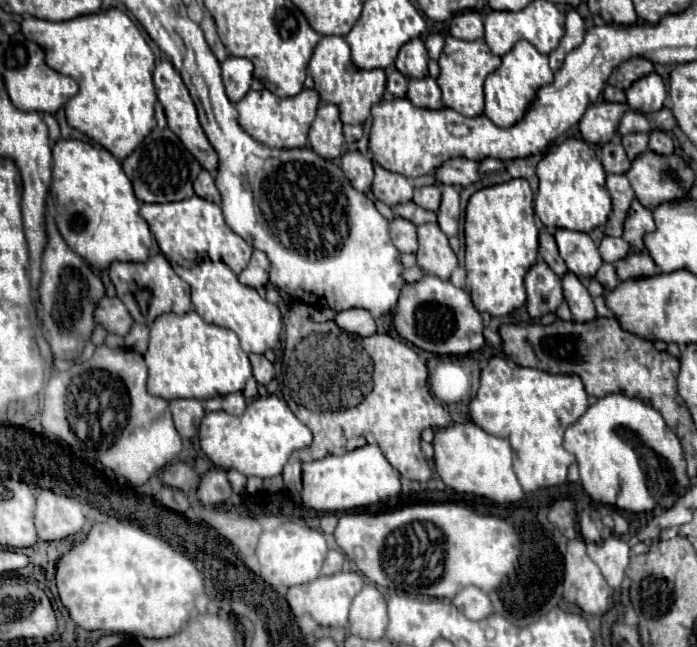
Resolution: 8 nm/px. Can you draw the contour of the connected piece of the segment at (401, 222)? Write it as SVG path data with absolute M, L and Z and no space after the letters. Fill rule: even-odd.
M404 218L390 220L390 238L400 252L416 252L416 226Z

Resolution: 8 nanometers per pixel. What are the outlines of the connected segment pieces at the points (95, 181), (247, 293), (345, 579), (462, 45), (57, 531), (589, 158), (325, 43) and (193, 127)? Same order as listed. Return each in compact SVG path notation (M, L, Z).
M58 140L52 148L52 160L54 182L50 186L50 194L54 196L58 216L62 216L56 218L56 226L66 244L96 270L108 270L112 262L146 262L154 238L146 220L138 214L140 202L136 200L132 182L124 176L120 162L108 150L80 140Z
M204 260L194 268L176 266L176 274L190 284L194 310L210 324L232 328L240 338L244 352L264 354L268 348L276 348L282 332L282 314L278 306L266 302L254 288L240 284L238 276L224 262Z
M338 572L332 576L320 576L308 584L292 586L286 594L286 600L294 612L294 616L310 614L320 626L348 626L348 610L354 596L364 586L364 580L358 572Z
M446 36L446 44L438 58L438 66L440 66L440 76L436 82L442 90L442 104L464 116L480 116L484 110L482 86L486 76L500 66L500 56L492 54L484 40L468 42L468 40L458 40L454 36Z
M44 490L36 500L36 532L40 540L62 540L82 530L86 518L80 502L68 496Z
M566 138L538 162L536 174L540 186L534 200L534 212L544 226L576 228L580 232L590 232L592 228L602 226L608 220L612 200L606 190L606 172L588 142L578 138Z
M322 36L308 64L308 74L314 78L314 90L322 104L336 104L344 124L364 124L370 108L380 102L386 90L384 70L360 70L350 60L350 46L342 36Z
M160 60L156 64L156 70L154 70L154 86L156 86L158 100L164 106L166 120L168 120L168 126L172 128L172 132L176 132L176 136L180 136L182 144L188 148L188 152L192 152L192 156L196 156L196 160L200 160L202 168L206 168L210 172L216 172L216 168L218 168L218 156L216 156L214 148L210 146L206 134L202 132L202 126L198 122L198 114L196 114L196 106L194 106L188 90L182 88L182 78L176 72L176 68L172 66L170 60Z

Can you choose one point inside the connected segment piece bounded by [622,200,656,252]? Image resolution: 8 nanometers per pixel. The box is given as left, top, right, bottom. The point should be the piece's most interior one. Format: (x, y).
(639, 221)

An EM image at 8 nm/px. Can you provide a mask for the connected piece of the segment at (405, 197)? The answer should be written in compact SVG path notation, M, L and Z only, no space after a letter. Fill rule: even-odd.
M374 164L374 182L372 182L372 194L376 200L386 202L388 206L404 204L412 200L412 184L406 176L390 172L382 168L380 164Z

